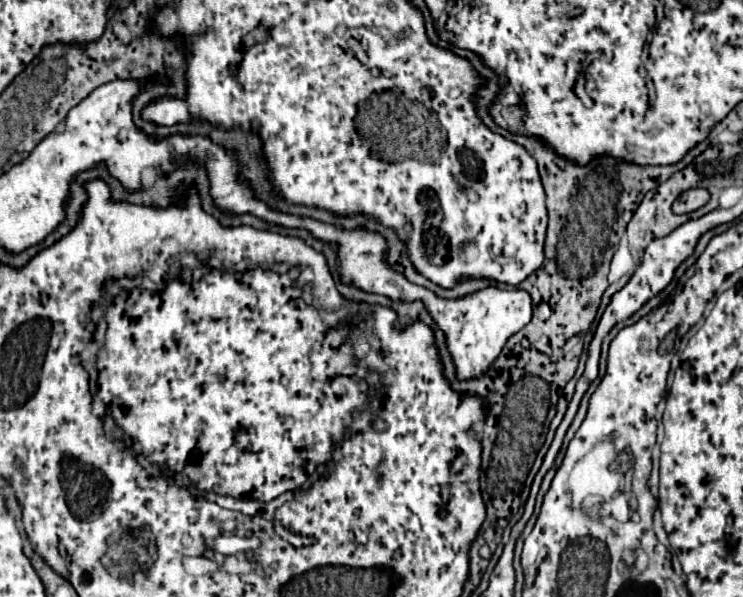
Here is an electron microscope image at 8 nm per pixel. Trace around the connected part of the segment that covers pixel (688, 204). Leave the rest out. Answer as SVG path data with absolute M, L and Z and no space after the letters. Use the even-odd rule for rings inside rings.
M689 188L687 192L683 192L679 196L679 200L675 200L673 212L675 214L687 214L687 212L701 208L707 202L709 202L709 192L705 188Z

